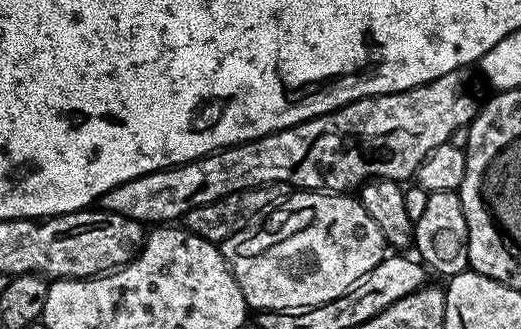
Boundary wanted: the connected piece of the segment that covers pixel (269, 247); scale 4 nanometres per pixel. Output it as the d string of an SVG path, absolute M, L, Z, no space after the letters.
M329 191L291 192L288 200L275 205L260 223L221 242L222 256L251 310L301 311L323 305L344 295L381 263L384 242L380 227L372 223L361 200L350 197Z

